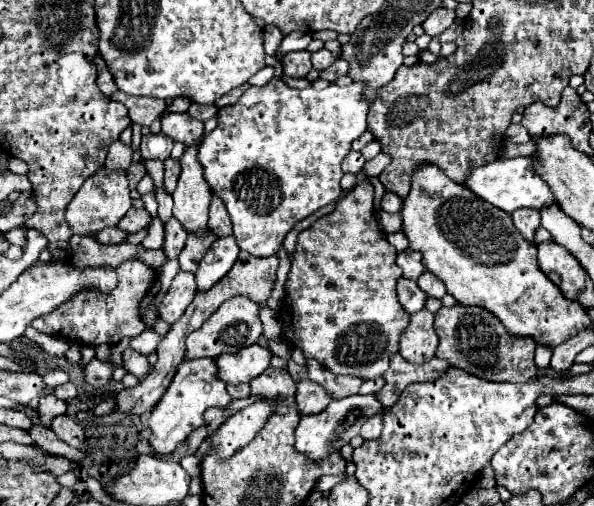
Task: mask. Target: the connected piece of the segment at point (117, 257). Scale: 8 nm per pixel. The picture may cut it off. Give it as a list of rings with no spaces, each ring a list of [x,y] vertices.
[[[74,235],[70,239],[70,247],[74,249],[74,263],[78,267],[84,267],[84,265],[116,267],[126,259],[138,259],[138,261],[144,259],[148,267],[156,269],[166,261],[166,255],[162,249],[150,251],[150,249],[144,249],[142,245],[128,245],[128,243],[102,245],[94,237],[88,237],[88,235]]]

